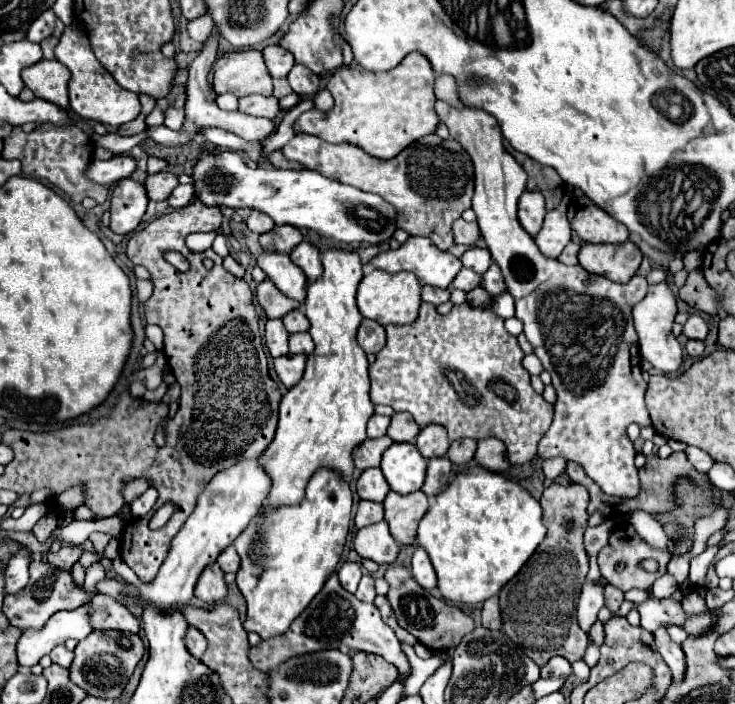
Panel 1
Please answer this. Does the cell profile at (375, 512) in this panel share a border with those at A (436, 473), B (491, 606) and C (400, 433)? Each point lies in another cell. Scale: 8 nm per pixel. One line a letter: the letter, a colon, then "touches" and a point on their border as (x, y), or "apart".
A: apart
B: apart
C: apart

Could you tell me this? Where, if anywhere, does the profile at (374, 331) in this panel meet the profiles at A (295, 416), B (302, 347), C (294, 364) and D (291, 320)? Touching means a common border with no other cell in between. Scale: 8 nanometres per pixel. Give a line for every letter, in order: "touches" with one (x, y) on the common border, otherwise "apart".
A: touches (357, 340)
B: apart
C: apart
D: apart

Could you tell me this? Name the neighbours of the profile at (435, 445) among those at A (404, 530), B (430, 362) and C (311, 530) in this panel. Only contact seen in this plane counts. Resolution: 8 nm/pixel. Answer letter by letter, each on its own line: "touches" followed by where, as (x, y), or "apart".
A: apart
B: touches (442, 426)
C: apart

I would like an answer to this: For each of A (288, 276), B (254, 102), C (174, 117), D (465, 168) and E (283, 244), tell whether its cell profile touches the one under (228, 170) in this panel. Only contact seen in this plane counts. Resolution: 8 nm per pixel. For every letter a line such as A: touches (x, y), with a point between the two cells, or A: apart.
A: apart
B: apart
C: apart
D: touches (359, 189)
E: touches (288, 223)

